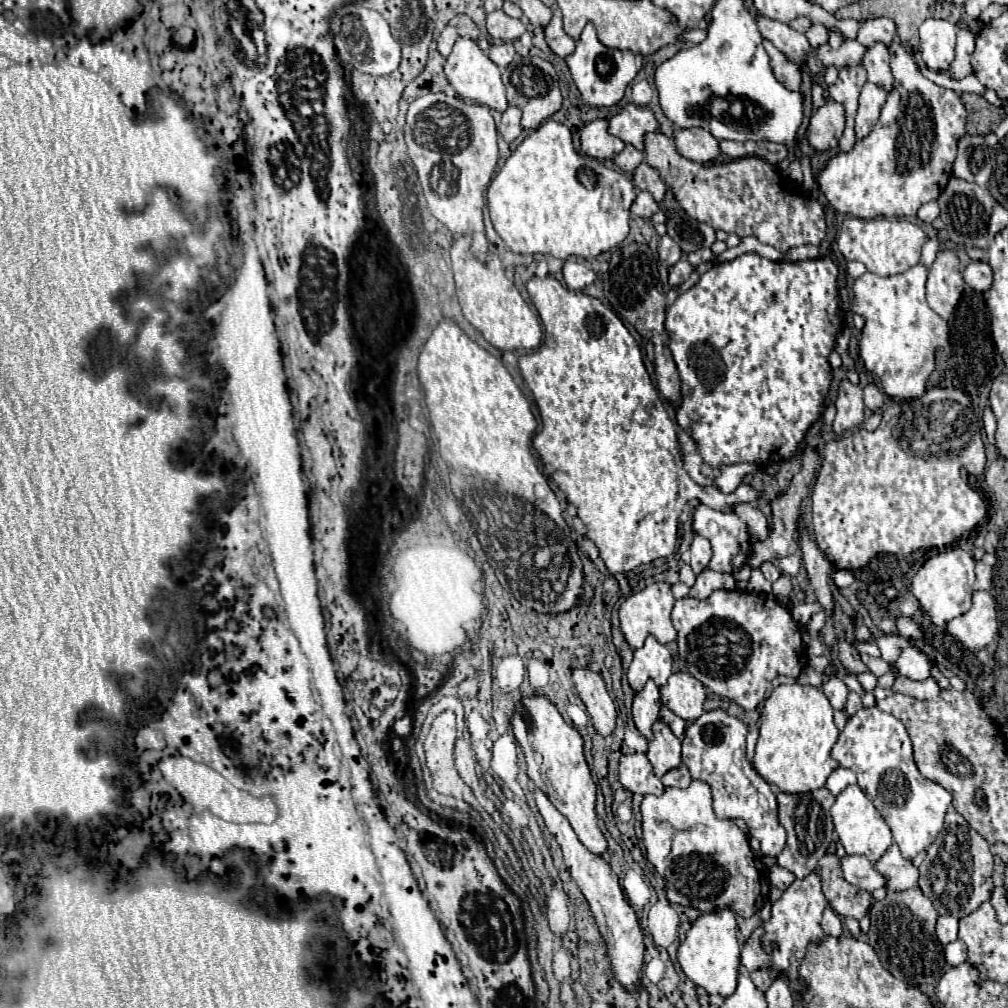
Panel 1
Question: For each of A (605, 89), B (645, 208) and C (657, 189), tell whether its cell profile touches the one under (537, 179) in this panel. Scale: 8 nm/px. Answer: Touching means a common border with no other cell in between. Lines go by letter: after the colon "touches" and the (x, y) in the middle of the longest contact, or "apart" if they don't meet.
A: apart
B: touches (631, 204)
C: touches (633, 183)

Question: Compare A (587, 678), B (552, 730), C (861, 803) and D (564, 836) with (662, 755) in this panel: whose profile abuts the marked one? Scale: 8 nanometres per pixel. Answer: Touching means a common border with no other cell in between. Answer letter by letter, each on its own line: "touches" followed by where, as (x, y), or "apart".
A: apart
B: apart
C: apart
D: apart

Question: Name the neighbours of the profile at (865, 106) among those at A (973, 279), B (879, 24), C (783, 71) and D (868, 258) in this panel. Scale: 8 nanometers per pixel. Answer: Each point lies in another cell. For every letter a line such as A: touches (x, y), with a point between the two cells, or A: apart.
A: apart
B: apart
C: apart
D: apart

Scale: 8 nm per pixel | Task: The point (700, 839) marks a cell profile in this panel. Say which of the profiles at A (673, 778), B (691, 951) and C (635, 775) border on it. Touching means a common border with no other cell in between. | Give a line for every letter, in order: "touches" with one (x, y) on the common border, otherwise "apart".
A: touches (680, 787)
B: touches (720, 908)
C: touches (656, 795)

